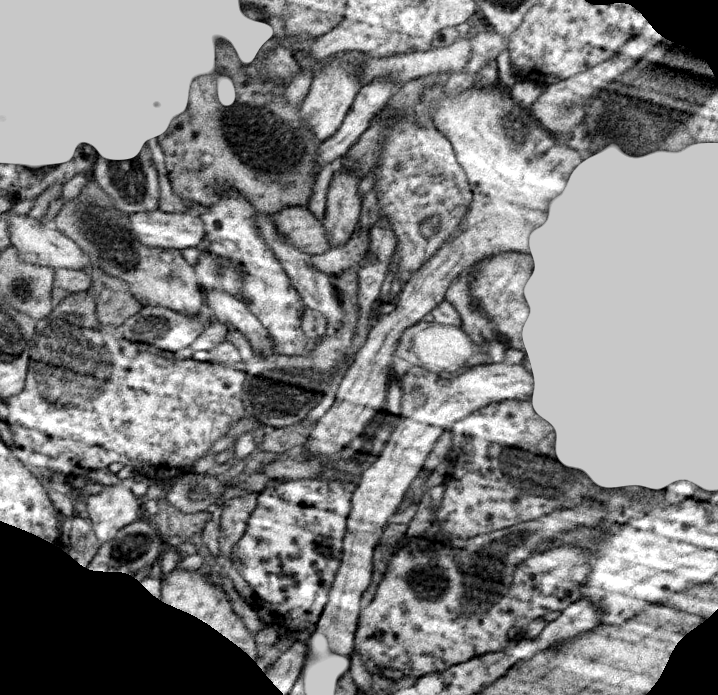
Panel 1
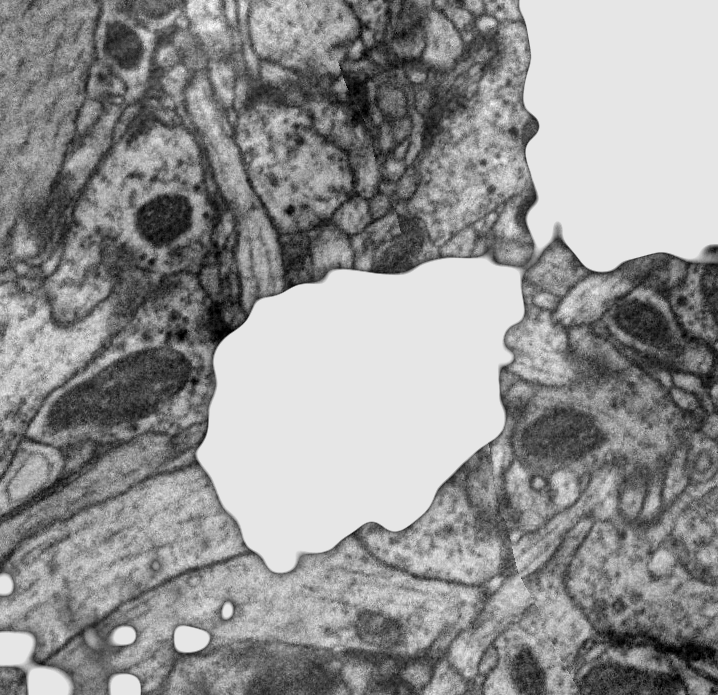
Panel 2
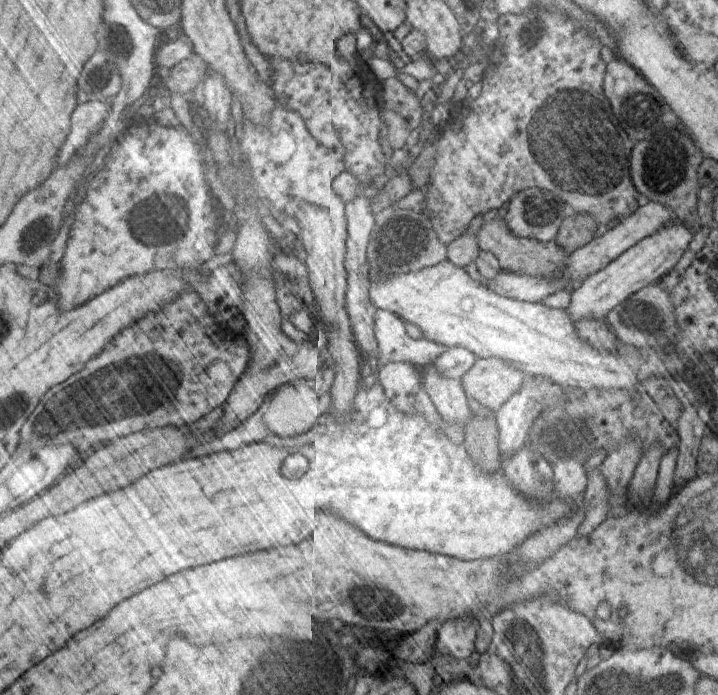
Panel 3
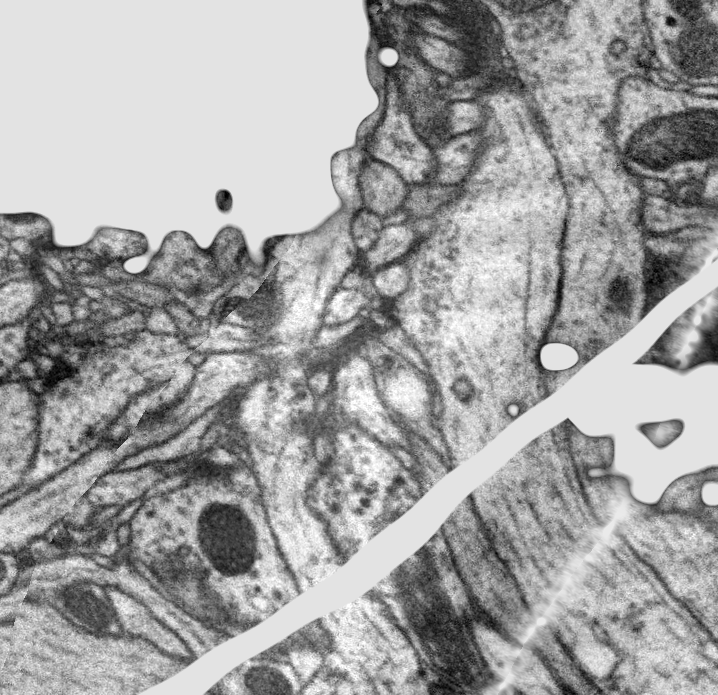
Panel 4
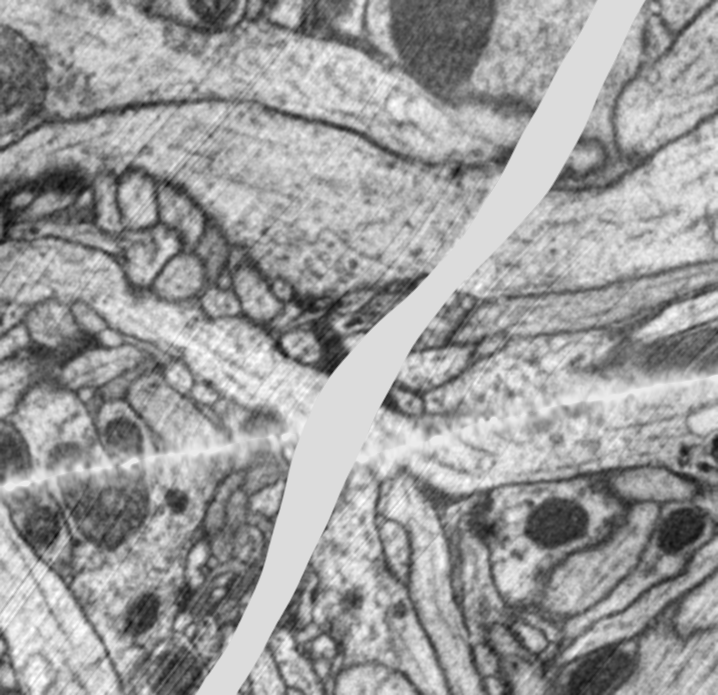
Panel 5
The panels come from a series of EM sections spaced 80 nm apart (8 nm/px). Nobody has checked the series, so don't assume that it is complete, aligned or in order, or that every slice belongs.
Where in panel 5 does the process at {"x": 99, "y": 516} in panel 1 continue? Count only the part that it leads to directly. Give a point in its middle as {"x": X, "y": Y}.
{"x": 269, "y": 690}

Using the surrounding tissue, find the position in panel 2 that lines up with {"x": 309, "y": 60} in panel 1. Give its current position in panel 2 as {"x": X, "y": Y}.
{"x": 571, "y": 529}

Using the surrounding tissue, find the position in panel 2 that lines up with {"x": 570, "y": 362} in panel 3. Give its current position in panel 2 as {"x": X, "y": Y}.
{"x": 565, "y": 362}

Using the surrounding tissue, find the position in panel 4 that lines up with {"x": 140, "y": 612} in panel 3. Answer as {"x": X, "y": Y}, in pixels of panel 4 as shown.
{"x": 645, "y": 535}

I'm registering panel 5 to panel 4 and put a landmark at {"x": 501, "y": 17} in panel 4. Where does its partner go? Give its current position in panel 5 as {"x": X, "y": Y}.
{"x": 43, "y": 116}

